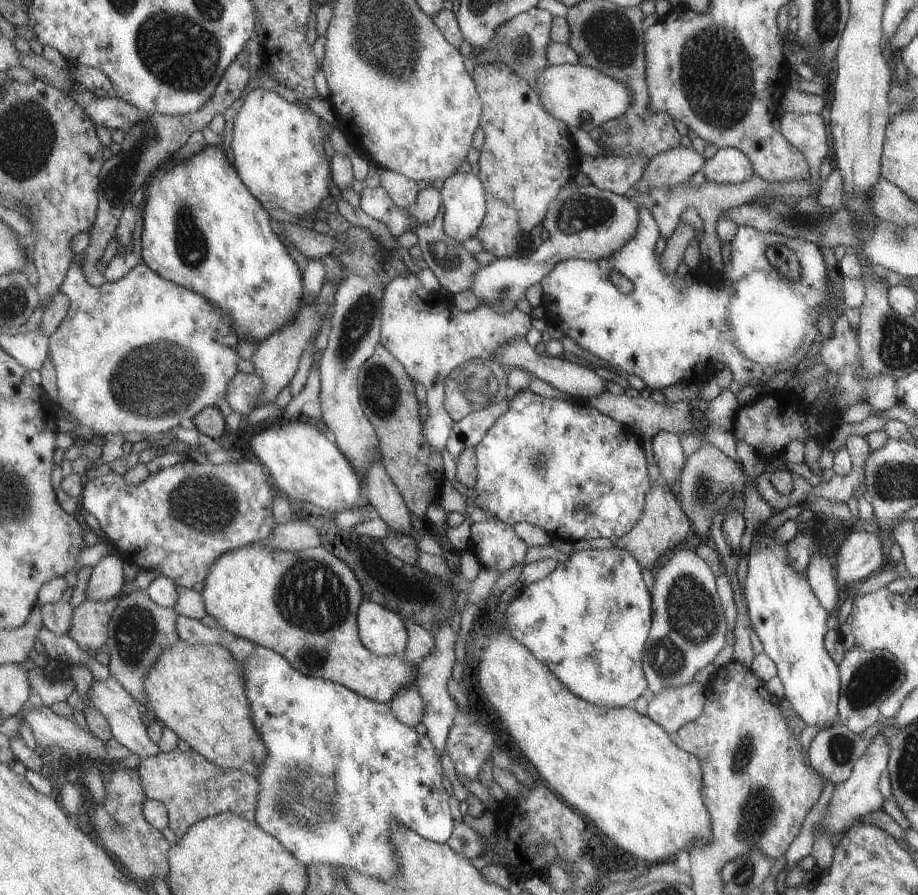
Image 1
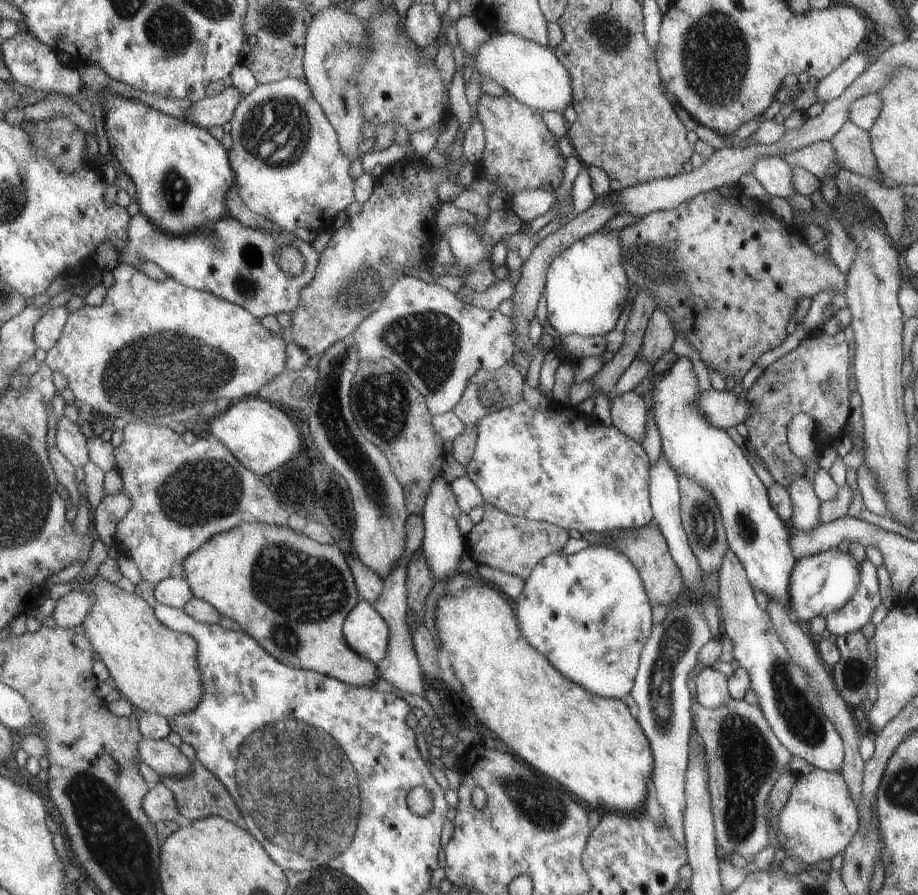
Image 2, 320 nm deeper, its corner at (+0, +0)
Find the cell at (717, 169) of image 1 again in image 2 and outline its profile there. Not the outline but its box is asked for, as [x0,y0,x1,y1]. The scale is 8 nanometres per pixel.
[752,157,796,197]

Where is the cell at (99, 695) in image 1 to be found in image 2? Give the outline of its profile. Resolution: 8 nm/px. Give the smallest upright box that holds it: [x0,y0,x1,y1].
[138,739,192,777]

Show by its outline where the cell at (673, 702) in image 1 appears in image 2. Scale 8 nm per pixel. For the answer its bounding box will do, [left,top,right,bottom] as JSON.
[692,699,789,858]

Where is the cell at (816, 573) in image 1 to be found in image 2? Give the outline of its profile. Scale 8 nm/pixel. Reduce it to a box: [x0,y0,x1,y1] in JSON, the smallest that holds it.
[785,476,820,531]

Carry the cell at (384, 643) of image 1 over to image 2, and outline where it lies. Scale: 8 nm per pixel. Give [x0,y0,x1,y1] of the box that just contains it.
[343,599,388,665]

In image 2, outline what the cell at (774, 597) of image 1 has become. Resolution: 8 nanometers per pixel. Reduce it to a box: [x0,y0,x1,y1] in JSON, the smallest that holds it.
[651,356,796,615]

